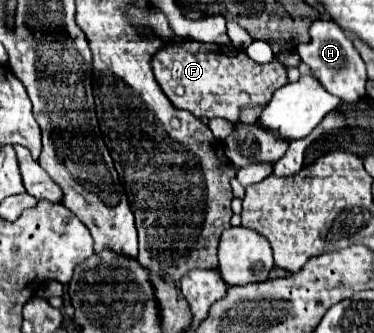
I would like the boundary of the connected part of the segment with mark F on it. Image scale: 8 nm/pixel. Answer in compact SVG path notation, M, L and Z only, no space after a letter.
M187 41L183 45L165 45L151 59L155 81L177 107L193 113L195 117L223 117L227 121L239 121L239 111L249 103L267 103L271 93L287 83L285 67L279 59L269 63L255 63L245 53L229 53L223 45Z

